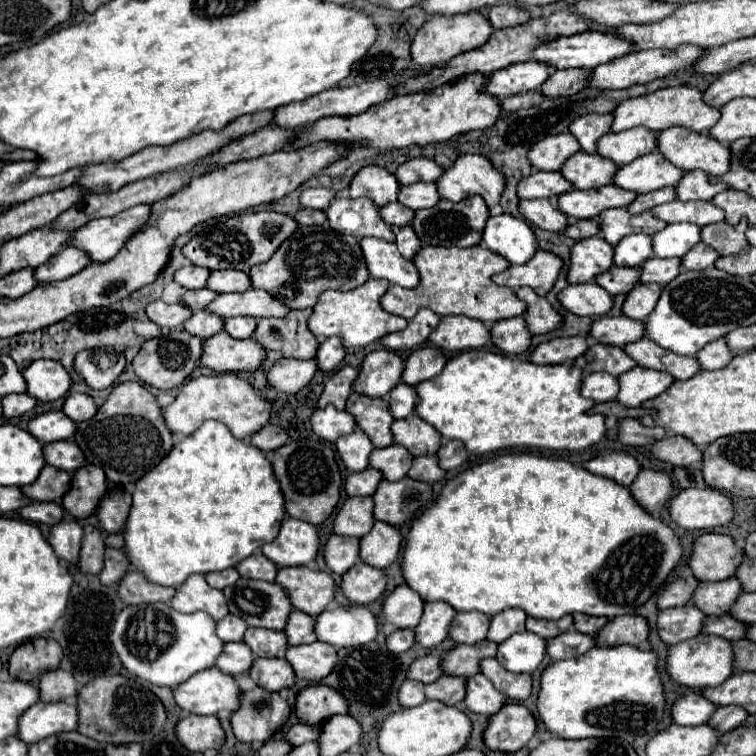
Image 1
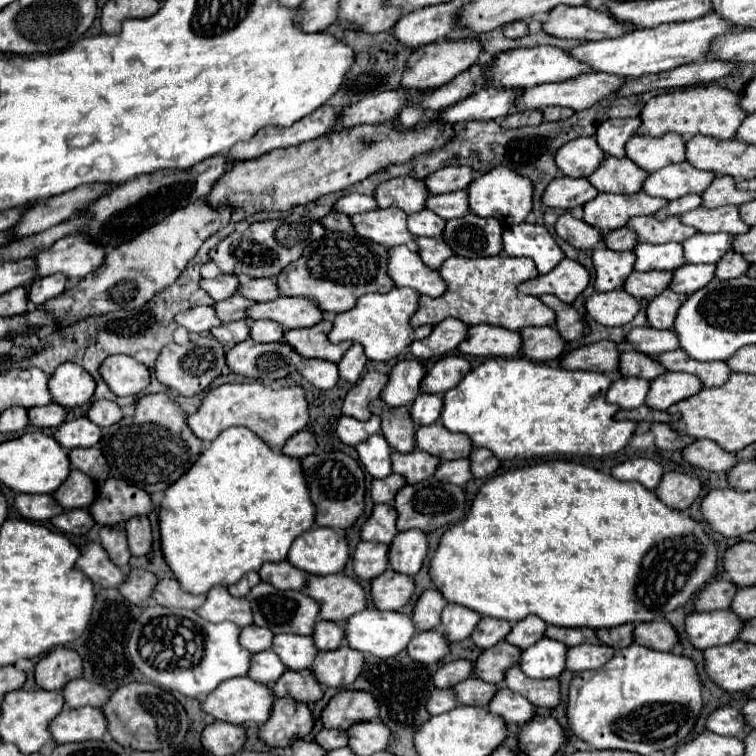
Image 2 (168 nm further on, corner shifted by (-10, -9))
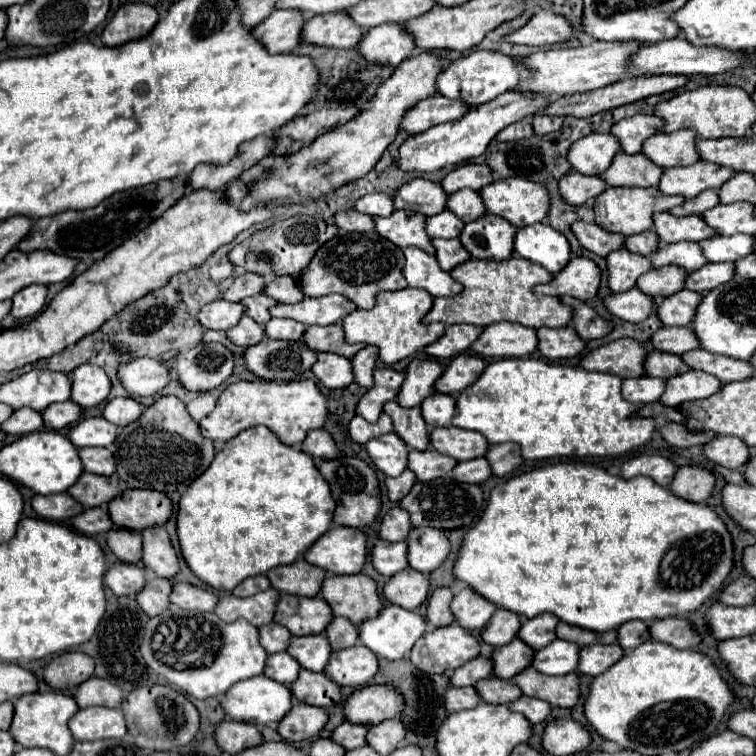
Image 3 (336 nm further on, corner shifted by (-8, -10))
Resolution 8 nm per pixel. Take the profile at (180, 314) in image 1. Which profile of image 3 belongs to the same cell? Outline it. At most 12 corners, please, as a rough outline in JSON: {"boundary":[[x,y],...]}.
{"boundary":[[219,300],[201,308],[203,328],[229,330],[243,304]]}

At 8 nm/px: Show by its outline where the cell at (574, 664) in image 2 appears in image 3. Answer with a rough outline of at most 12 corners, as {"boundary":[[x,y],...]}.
{"boundary":[[619,644],[581,648],[579,674],[597,676],[623,658]]}

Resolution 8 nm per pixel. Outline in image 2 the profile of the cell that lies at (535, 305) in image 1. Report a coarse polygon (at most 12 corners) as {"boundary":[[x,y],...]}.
{"boundary":[[553,295],[539,297],[555,311],[555,327],[565,341],[579,339],[581,315]]}

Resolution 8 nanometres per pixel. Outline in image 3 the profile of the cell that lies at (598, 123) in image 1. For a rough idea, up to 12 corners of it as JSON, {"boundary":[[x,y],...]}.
{"boundary":[[637,114],[617,122],[611,134],[627,154],[639,154],[661,132],[659,116]]}

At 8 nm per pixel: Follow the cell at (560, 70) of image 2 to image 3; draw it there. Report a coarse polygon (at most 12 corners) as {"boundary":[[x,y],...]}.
{"boundary":[[501,52],[453,60],[437,92],[481,106],[529,78]]}

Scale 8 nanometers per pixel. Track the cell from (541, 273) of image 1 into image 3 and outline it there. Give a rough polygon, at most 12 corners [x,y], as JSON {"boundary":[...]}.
{"boundary":[[575,256],[537,294],[569,294],[587,302],[601,284],[599,266]]}

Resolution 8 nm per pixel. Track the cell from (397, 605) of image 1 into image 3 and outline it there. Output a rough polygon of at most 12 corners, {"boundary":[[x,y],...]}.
{"boundary":[[437,588],[427,604],[427,618],[433,626],[455,622],[451,588]]}

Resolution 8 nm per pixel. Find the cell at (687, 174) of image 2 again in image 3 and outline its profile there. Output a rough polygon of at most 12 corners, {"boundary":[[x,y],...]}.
{"boundary":[[699,160],[667,168],[663,194],[693,198],[719,190],[733,168]]}

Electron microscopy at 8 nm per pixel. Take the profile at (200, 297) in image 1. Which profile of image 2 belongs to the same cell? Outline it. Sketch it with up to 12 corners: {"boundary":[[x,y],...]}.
{"boundary":[[241,295],[215,303],[223,323],[247,319],[245,309],[253,301]]}

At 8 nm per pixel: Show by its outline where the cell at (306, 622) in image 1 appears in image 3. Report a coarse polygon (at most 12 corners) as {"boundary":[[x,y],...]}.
{"boundary":[[335,618],[327,628],[331,646],[349,648],[359,642],[357,626]]}

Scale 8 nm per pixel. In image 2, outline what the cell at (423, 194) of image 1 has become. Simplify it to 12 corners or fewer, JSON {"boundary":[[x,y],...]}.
{"boundary":[[467,193],[429,195],[427,209],[443,219],[469,211]]}

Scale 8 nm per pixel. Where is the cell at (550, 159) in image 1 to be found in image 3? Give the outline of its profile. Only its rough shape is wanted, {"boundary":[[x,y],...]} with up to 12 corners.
{"boundary":[[589,134],[567,158],[577,172],[599,176],[621,146],[613,134]]}

